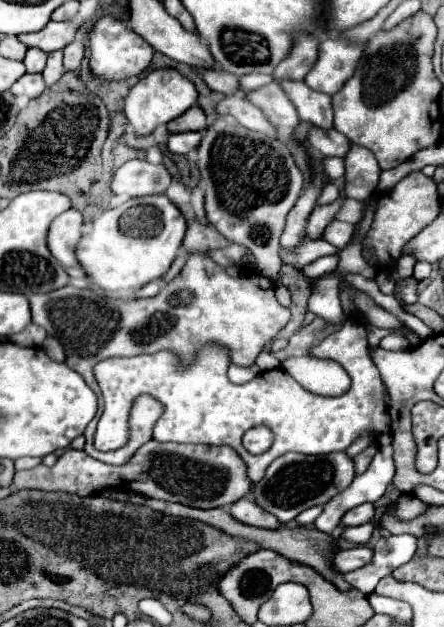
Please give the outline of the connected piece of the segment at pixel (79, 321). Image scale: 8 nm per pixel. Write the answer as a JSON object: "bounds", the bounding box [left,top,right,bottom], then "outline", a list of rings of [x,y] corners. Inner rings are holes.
{"bounds":[31,217,291,465],"outline":[[[187,217],[187,235],[183,247],[189,257],[183,271],[165,285],[157,297],[151,299],[111,299],[93,289],[63,287],[51,293],[31,295],[31,315],[33,323],[53,333],[67,353],[67,365],[75,369],[98,397],[98,411],[85,429],[85,453],[109,465],[125,465],[135,451],[151,439],[151,429],[155,419],[161,415],[161,405],[151,397],[139,397],[131,411],[131,441],[127,447],[101,453],[94,447],[94,435],[103,408],[101,390],[95,380],[93,367],[101,359],[109,357],[133,357],[143,353],[173,351],[181,363],[191,363],[193,357],[209,343],[225,347],[229,351],[231,363],[249,367],[255,363],[261,349],[275,339],[275,335],[291,319],[291,311],[275,299],[275,287],[263,275],[248,272],[238,277],[227,275],[225,267],[217,265],[211,257],[211,249],[223,249],[229,241],[217,233],[211,225],[201,223],[195,217]],[[207,269],[213,269],[209,275]]]}

